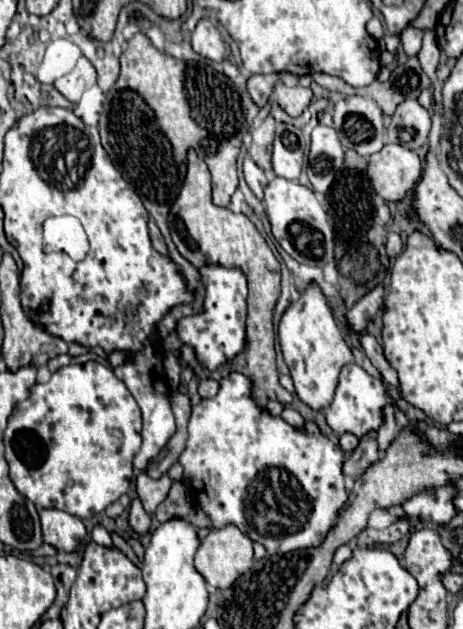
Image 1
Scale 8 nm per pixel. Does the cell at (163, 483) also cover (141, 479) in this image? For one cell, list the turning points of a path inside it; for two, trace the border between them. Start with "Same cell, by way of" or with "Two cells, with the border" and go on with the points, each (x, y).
Same cell, by way of (162, 484)

